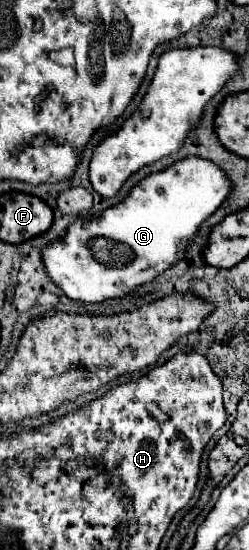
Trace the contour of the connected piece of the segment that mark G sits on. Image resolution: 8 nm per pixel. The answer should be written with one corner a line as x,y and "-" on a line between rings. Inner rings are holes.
189,156
175,162
167,170
143,178
117,206
91,220
73,222
59,242
43,248
47,274
71,300
121,298
181,262
189,240
231,192
229,174
211,160

